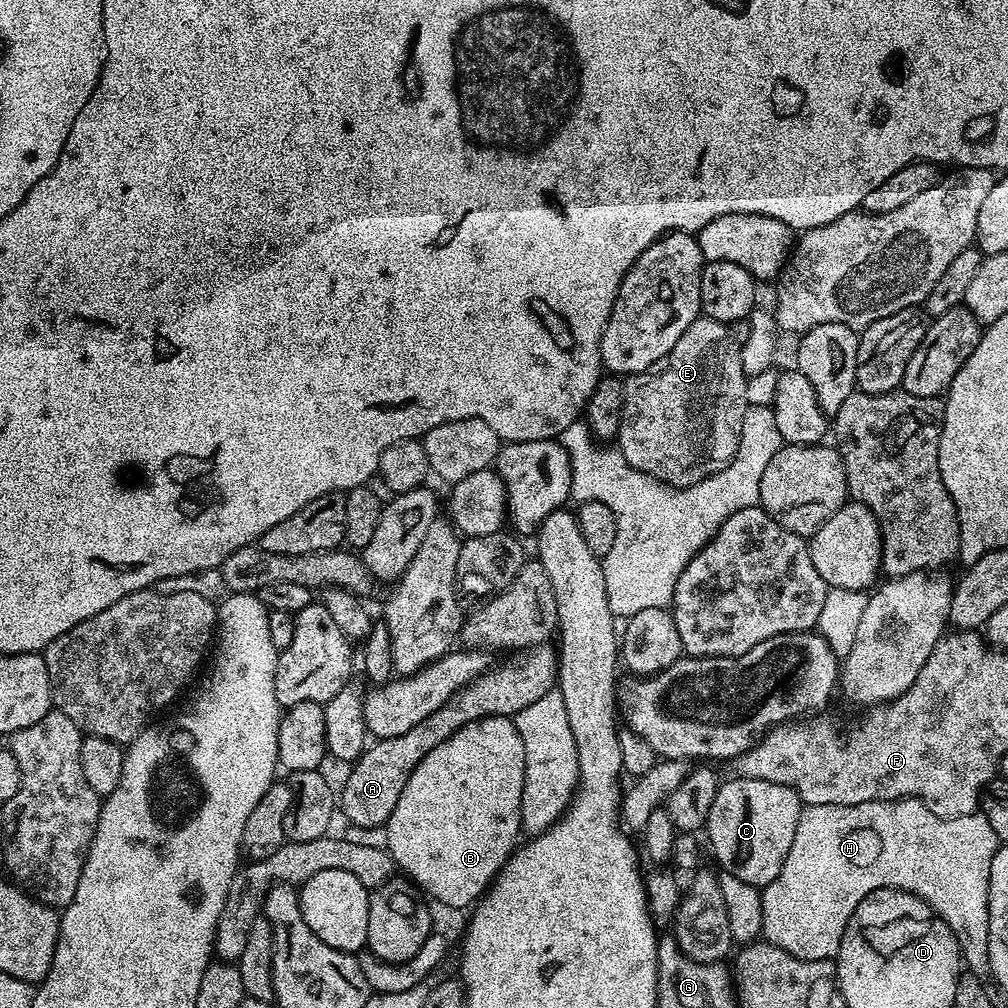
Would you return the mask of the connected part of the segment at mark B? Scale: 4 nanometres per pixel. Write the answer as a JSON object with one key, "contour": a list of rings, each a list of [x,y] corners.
{"contour":[[[487,716],[462,726],[458,734],[446,738],[442,746],[434,746],[418,762],[402,790],[402,798],[398,798],[398,806],[394,806],[394,814],[390,814],[386,847],[397,869],[425,897],[433,896],[448,908],[471,909],[518,847],[522,836],[520,811],[525,778],[526,750],[515,719]]]}

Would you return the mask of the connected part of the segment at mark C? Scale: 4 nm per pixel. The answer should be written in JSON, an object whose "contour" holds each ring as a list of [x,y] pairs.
{"contour":[[[741,776],[731,779],[725,779],[714,794],[706,833],[712,843],[712,852],[721,864],[719,867],[762,890],[778,878],[782,862],[786,862],[786,854],[790,854],[802,802],[790,786],[782,786],[778,782],[762,782],[758,778]]]}

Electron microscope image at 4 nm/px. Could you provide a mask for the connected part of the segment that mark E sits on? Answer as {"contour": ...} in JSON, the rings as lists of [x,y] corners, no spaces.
{"contour":[[[703,314],[697,316],[686,334],[674,342],[674,350],[644,372],[635,372],[623,381],[624,405],[620,419],[618,447],[620,453],[634,466],[671,488],[694,486],[710,474],[718,474],[734,458],[742,434],[742,418],[746,418],[747,382],[742,368],[741,345],[730,338],[727,324],[711,320]]]}

